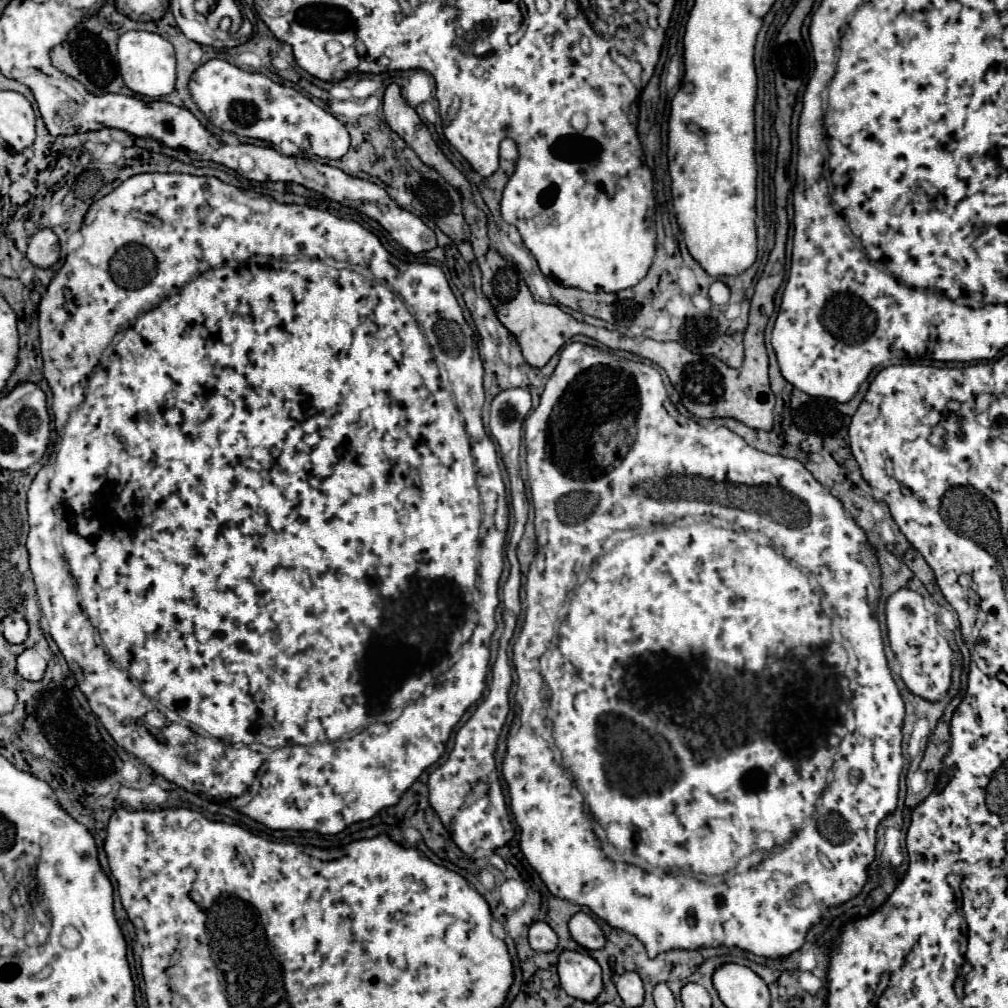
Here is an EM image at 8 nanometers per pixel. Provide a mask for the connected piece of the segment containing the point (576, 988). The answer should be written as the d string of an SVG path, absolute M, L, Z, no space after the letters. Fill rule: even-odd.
M564 951L558 961L558 977L562 989L580 1001L594 1001L602 991L600 965L582 951Z

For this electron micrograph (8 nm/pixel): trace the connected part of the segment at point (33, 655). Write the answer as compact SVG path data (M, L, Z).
M26 649L20 657L18 657L18 673L26 679L26 681L40 681L44 677L46 671L46 659L36 651L36 649Z

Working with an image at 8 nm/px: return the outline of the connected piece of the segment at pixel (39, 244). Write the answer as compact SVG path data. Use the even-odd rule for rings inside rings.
M52 229L38 231L28 243L26 257L40 269L52 267L60 259L60 245L56 233Z

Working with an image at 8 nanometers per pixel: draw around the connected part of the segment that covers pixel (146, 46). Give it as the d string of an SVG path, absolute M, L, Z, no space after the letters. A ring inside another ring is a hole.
M126 31L118 41L118 65L126 87L138 95L156 99L174 91L174 83L176 83L174 47L168 39L164 39L158 33Z

